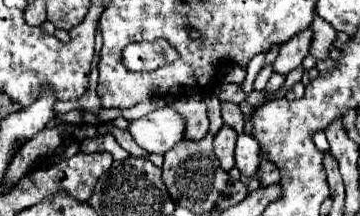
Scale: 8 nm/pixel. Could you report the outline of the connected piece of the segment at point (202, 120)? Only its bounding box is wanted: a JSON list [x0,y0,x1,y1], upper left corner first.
[172,97,208,141]

